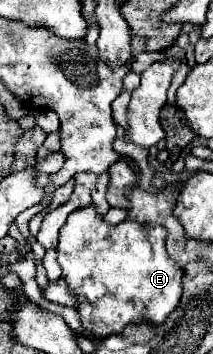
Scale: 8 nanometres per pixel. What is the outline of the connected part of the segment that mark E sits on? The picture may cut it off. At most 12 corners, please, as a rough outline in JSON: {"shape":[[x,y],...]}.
{"shape":[[91,203],[59,231],[63,279],[97,337],[181,301],[167,229]]}

